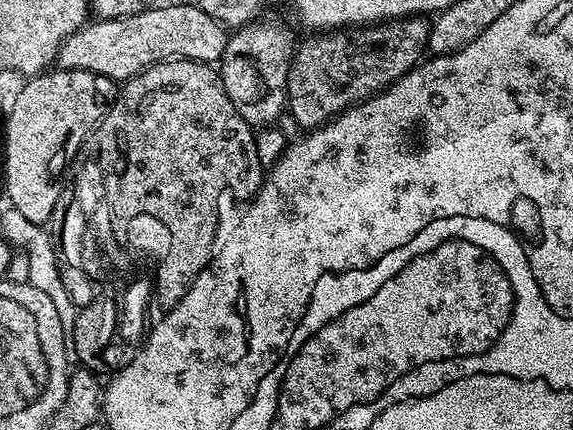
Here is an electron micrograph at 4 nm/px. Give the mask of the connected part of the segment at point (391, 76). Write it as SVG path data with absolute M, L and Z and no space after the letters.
M408 16L362 26L351 32L326 30L311 35L314 37L303 44L301 41L295 47L288 70L288 116L306 128L302 130L321 128L347 108L386 91L423 59L422 51L427 51L430 42L430 25L427 19Z

